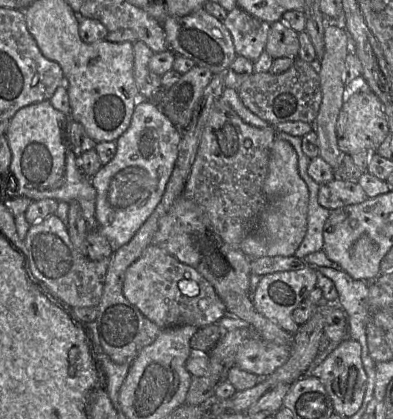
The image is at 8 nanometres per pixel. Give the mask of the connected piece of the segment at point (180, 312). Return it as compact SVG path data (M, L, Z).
M150 244L126 270L123 294L139 311L158 327L191 325L201 328L226 315L226 306L213 285L194 268L179 262L157 246Z

